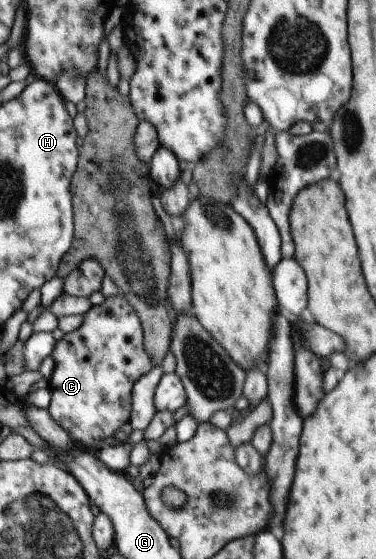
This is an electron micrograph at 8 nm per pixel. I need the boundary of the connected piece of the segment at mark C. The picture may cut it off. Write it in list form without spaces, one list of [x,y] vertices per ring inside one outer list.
[[[118,292],[105,297],[99,306],[91,306],[82,314],[81,322],[77,329],[65,333],[53,345],[50,356],[54,366],[47,378],[50,401],[46,409],[73,444],[97,452],[99,449],[93,445],[95,439],[112,436],[121,424],[128,422],[133,383],[141,375],[146,375],[152,364],[142,347],[143,333],[139,319],[123,294]]]

